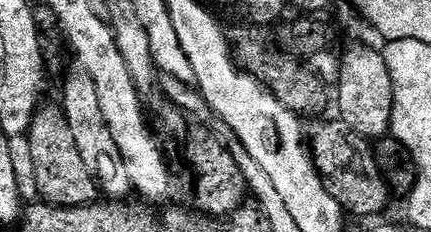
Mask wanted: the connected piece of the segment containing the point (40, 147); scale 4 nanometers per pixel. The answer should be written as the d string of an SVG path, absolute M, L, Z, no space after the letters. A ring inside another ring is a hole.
M40 105L26 136L29 148L33 148L37 188L42 201L48 206L89 206L100 201L99 184L89 168L85 168L81 152L77 152L77 140L73 140L73 128L69 128L69 120L63 115L62 105Z

